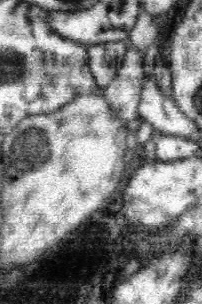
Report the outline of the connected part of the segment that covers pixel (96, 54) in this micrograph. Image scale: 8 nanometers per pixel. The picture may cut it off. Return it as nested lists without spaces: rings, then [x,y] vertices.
[[[126,41],[96,43],[87,47],[89,71],[99,88],[105,89],[115,80],[127,48]]]

